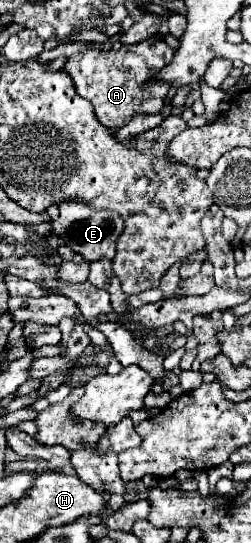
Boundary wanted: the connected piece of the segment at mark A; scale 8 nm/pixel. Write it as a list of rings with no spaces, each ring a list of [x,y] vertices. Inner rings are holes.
[[[144,39],[132,45],[122,43],[118,51],[92,49],[76,53],[66,61],[64,71],[72,77],[78,95],[94,105],[98,121],[108,129],[118,129],[126,125],[134,115],[138,115],[138,111],[142,111],[142,103],[146,101],[146,91],[142,91],[140,85],[148,77],[154,77],[156,71],[162,69],[172,59],[172,53],[174,49],[170,49],[164,41]]]

